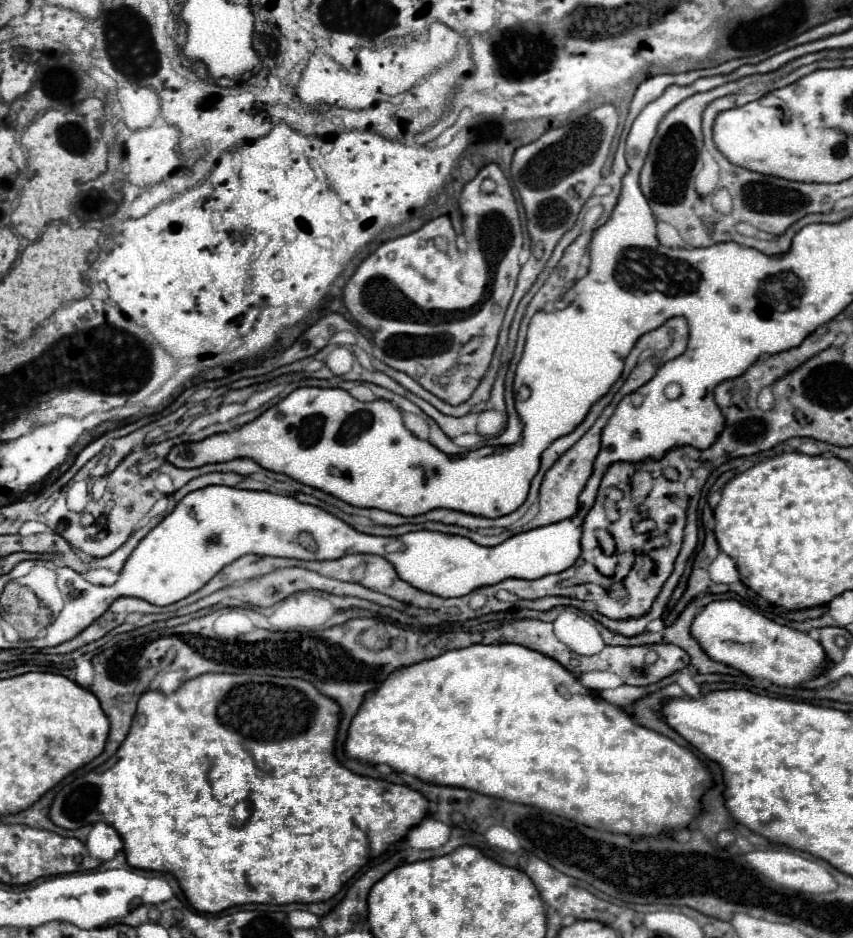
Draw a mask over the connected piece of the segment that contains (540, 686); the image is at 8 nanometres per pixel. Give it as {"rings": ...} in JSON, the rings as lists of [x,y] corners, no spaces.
{"rings":[[[474,644],[462,650],[448,650],[438,658],[416,662],[414,666],[402,666],[402,670],[394,670],[394,674],[390,674],[390,678],[386,678],[386,682],[382,682],[378,690],[370,690],[370,694],[366,694],[366,698],[362,700],[362,706],[358,708],[358,714],[352,718],[348,728],[344,754],[346,758],[356,758],[370,764],[388,764],[396,772],[406,772],[438,786],[466,788],[486,796],[536,806],[544,812],[558,814],[596,830],[628,836],[660,836],[666,828],[686,828],[700,814],[700,798],[712,784],[708,768],[694,756],[692,750],[678,746],[674,740],[636,724],[632,716],[622,712],[618,706],[602,700],[596,692],[584,688],[576,676],[558,666],[558,662],[554,662],[552,658],[538,654],[536,650],[526,650],[526,646],[514,644]]]}

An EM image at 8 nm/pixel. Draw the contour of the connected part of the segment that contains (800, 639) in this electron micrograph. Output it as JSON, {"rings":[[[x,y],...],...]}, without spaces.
{"rings":[[[714,600],[706,604],[690,626],[692,638],[716,662],[732,666],[752,678],[762,678],[778,686],[800,686],[818,678],[826,666],[826,652],[808,634],[776,624],[738,600]]]}

